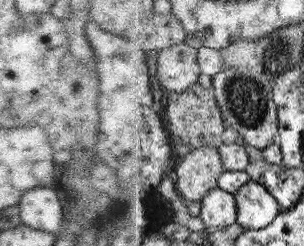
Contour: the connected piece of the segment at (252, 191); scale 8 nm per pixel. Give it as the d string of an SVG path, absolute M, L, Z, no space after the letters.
M251 180L236 193L239 205L238 222L246 230L269 227L282 212L275 194L262 182Z

